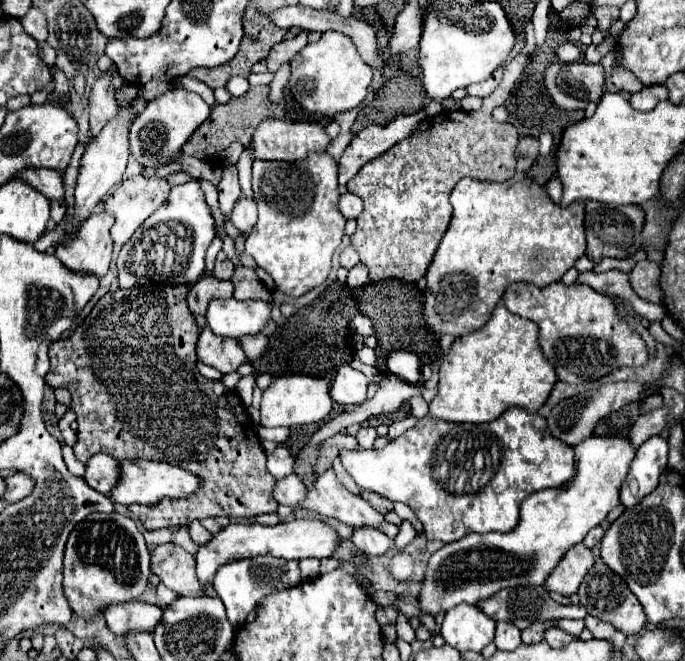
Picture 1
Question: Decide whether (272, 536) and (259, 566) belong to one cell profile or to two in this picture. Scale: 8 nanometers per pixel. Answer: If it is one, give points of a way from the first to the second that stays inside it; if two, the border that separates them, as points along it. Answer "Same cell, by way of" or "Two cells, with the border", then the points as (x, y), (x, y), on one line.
Two cells, with the border (212, 584), (218, 569), (222, 565), (238, 562), (242, 559), (271, 555), (272, 557), (296, 560), (298, 562)

